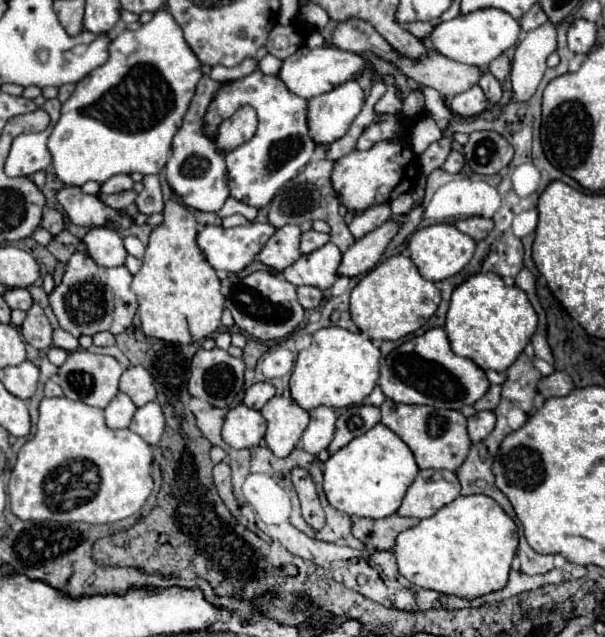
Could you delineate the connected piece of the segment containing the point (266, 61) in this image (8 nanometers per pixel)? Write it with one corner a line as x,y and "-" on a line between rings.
265,55
265,57
259,61
259,69
261,69
265,75
277,75
279,69
281,69
281,61
273,55

